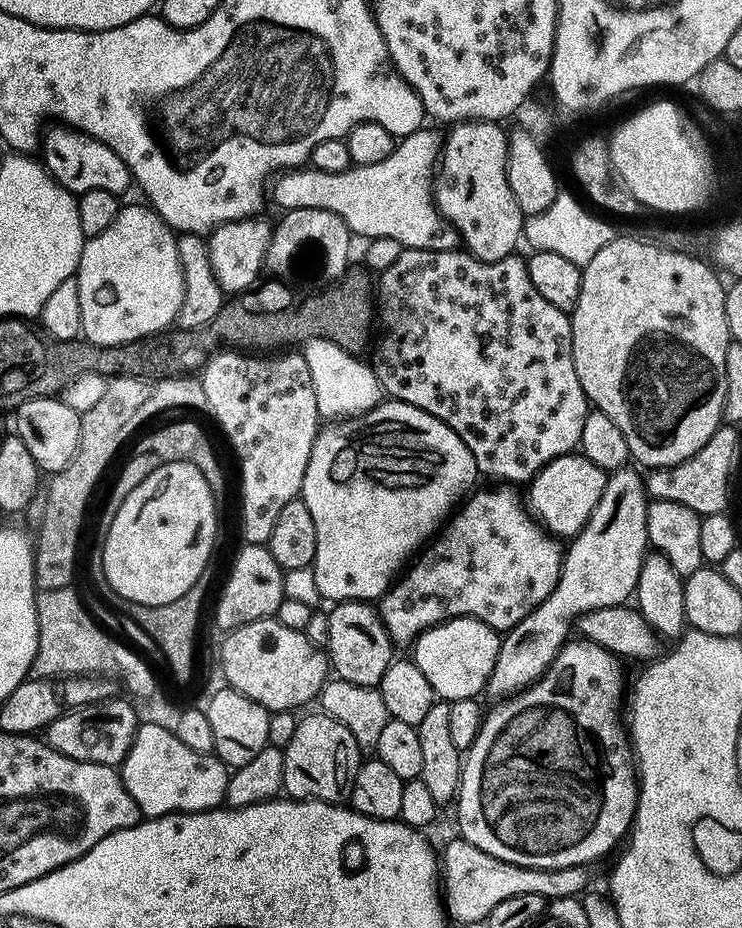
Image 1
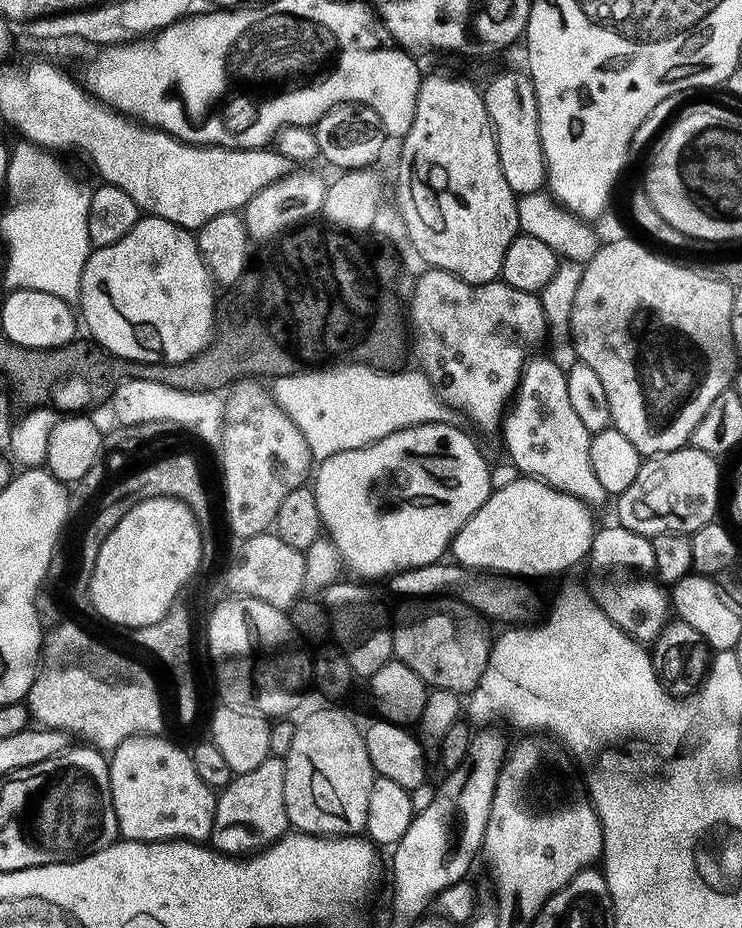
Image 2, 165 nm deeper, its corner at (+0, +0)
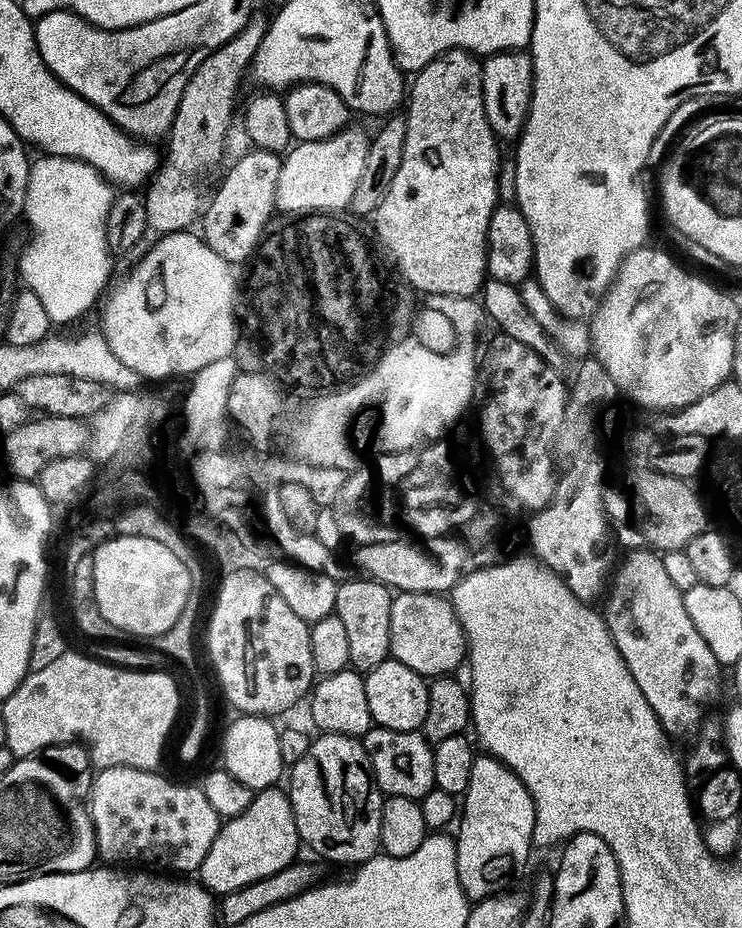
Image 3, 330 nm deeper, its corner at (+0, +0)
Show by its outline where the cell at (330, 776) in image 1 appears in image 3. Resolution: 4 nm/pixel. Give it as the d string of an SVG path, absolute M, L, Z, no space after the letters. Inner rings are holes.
M325 732L316 737L309 743L306 754L302 754L302 758L291 765L287 777L286 793L292 804L298 834L301 841L305 845L309 844L322 859L329 860L332 864L359 866L381 851L382 806L386 797L372 777L370 758L357 737L333 732Z

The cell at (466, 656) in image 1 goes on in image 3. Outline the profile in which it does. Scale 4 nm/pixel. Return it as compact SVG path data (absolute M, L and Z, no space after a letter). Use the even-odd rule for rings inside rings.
M396 592L393 595L390 610L390 646L391 655L395 659L410 666L410 670L425 678L439 678L455 673L455 668L465 663L468 651L468 642L464 639L464 627L456 617L451 599L434 592Z

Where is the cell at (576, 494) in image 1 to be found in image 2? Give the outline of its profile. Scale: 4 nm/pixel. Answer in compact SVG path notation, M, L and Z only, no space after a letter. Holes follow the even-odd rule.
M521 475L518 479L493 490L470 522L458 530L450 545L450 556L455 563L479 573L532 578L530 576L556 576L587 557L594 535L593 509L578 497L559 492L540 479L528 475Z

